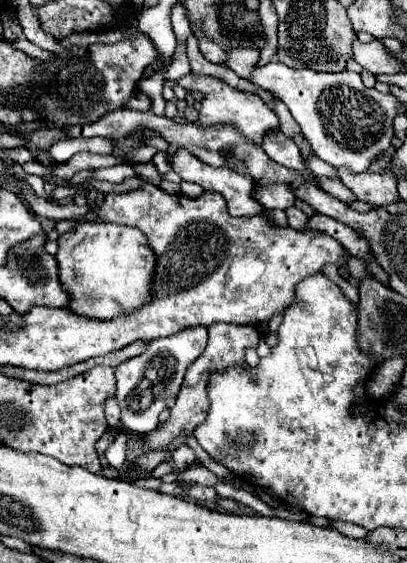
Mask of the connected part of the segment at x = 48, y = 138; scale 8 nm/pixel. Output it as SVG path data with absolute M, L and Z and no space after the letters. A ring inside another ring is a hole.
M37 130L37 132L31 132L29 136L27 134L21 134L25 138L29 138L29 152L33 154L33 160L45 164L45 166L51 166L53 160L45 154L45 150L51 146L53 140L59 140L59 138L65 138L65 134L61 134L59 130Z

